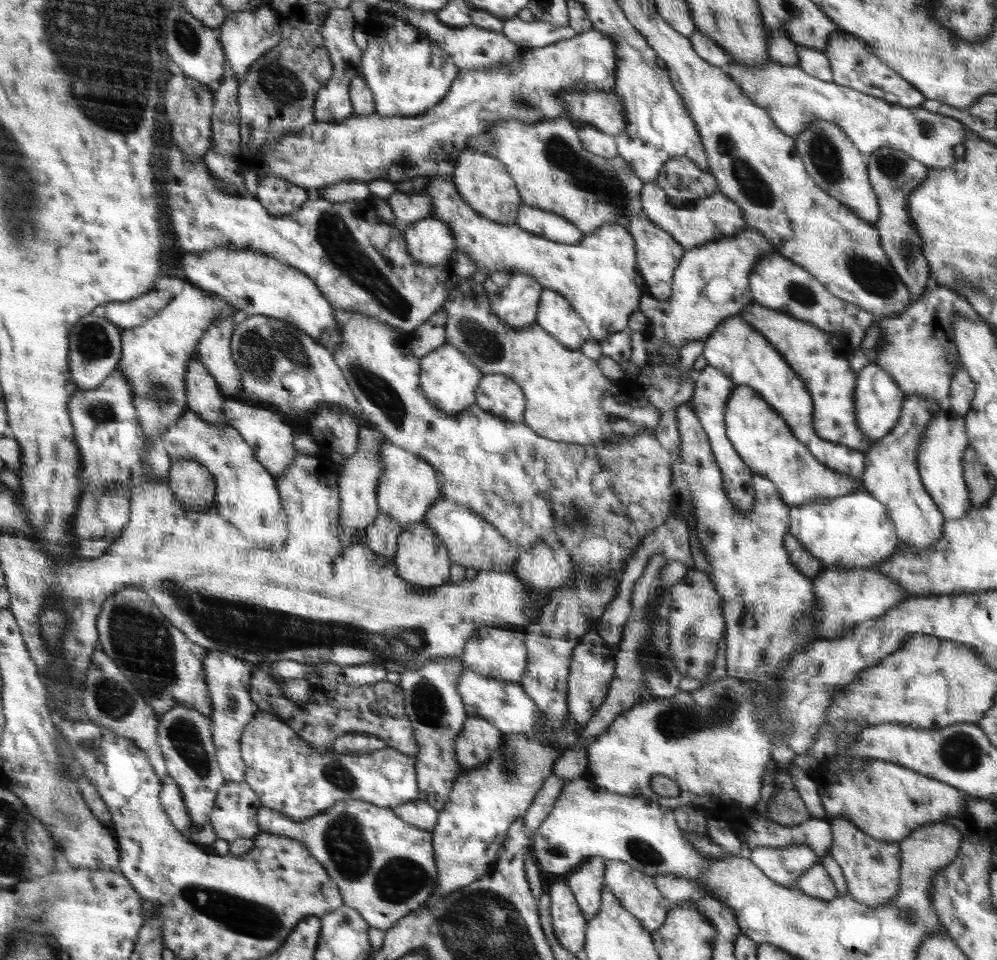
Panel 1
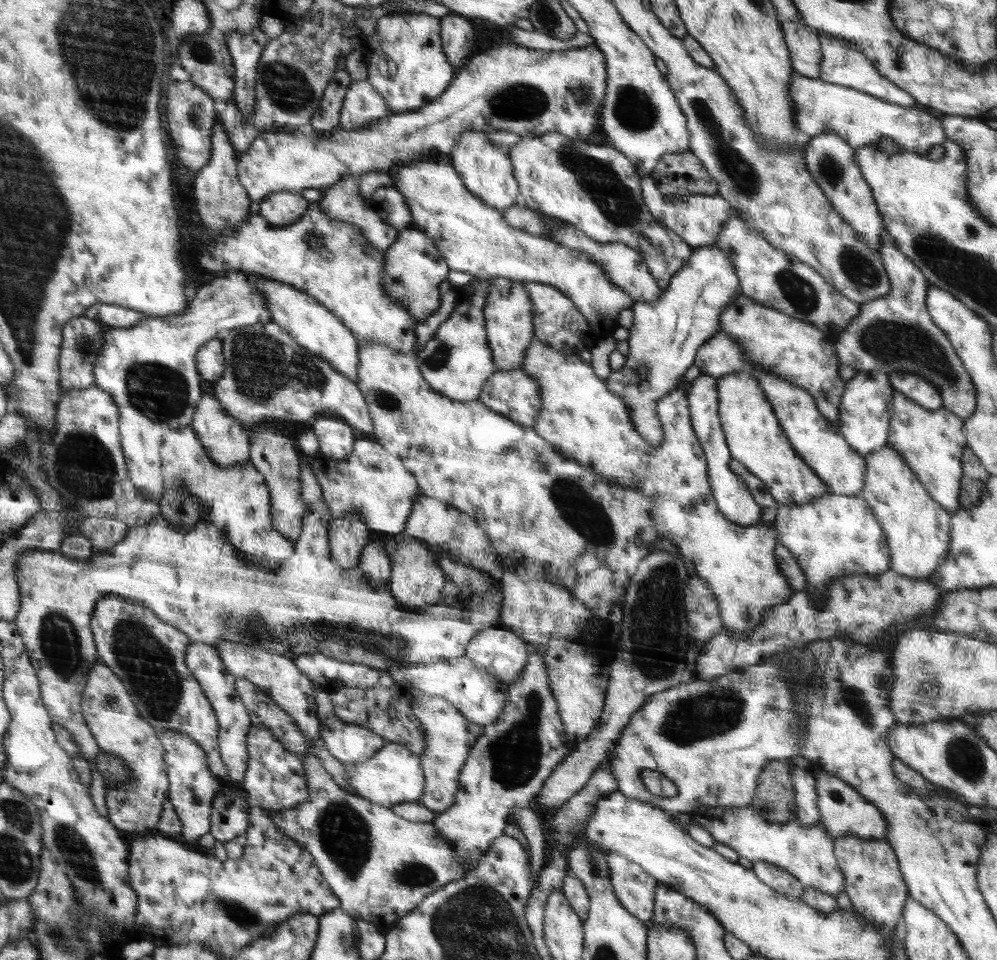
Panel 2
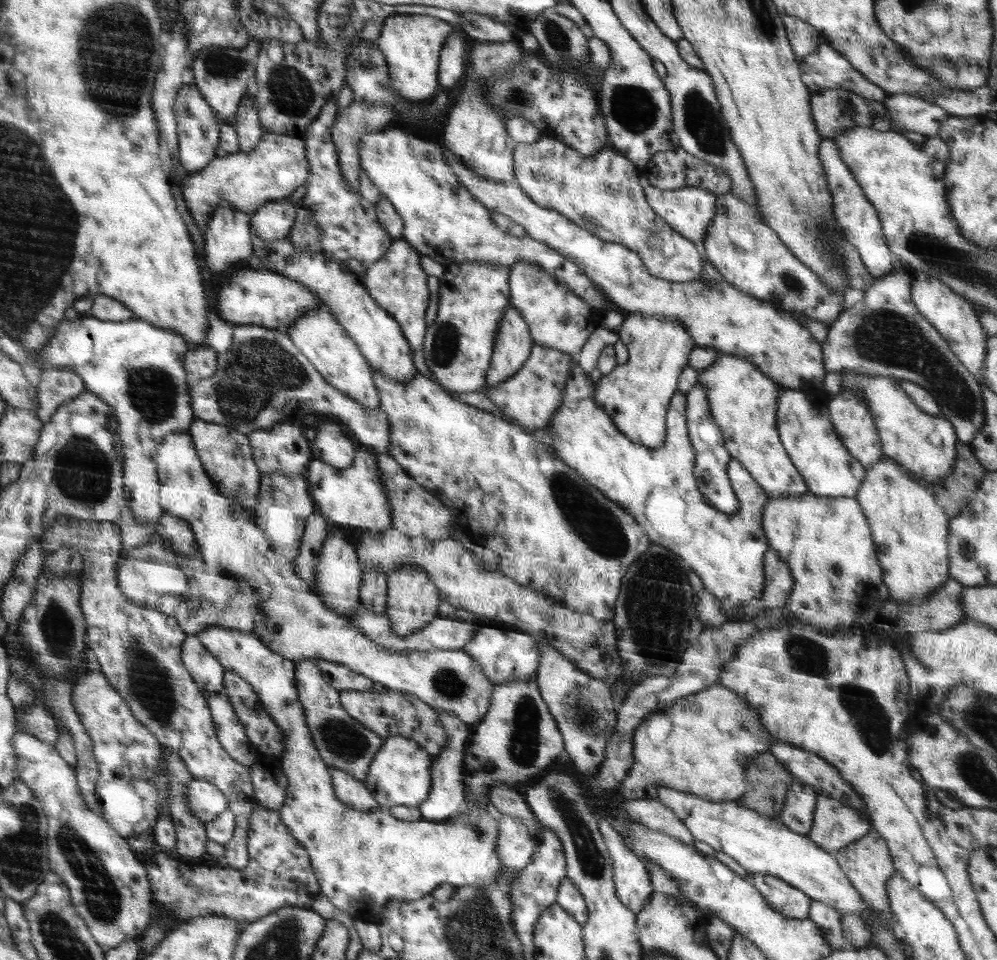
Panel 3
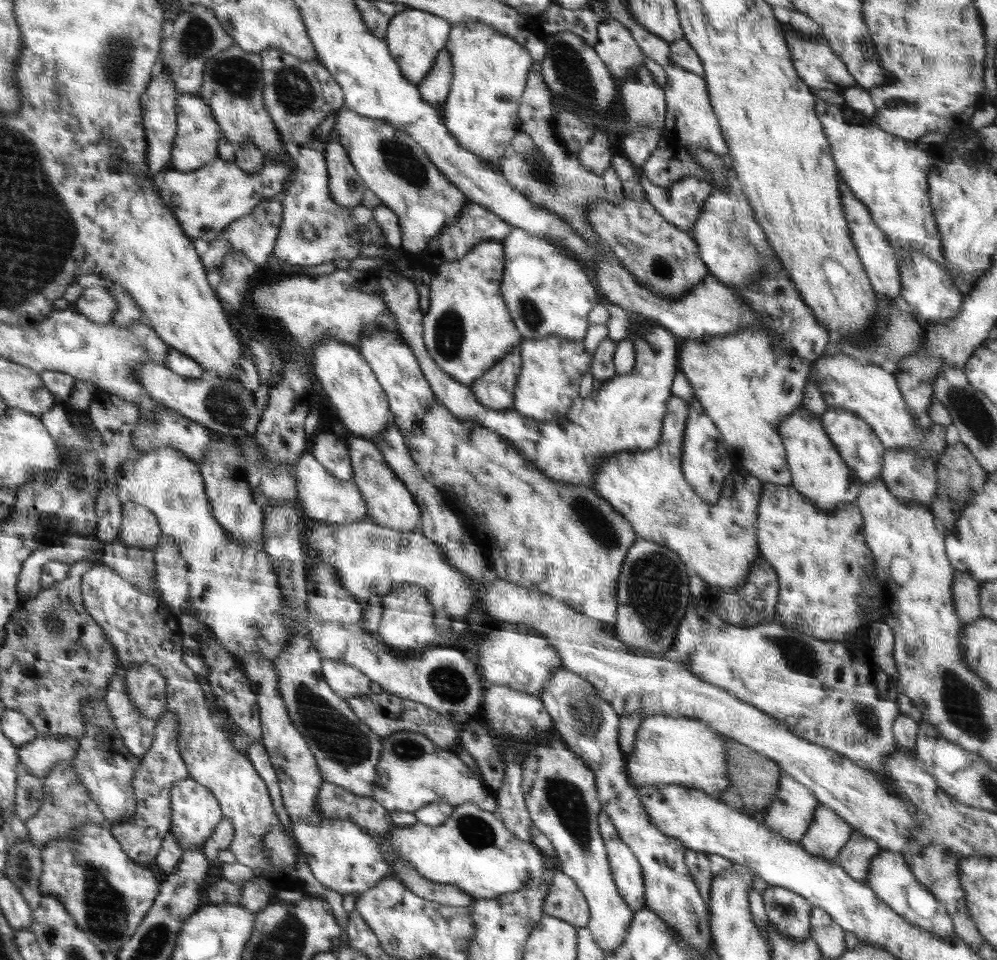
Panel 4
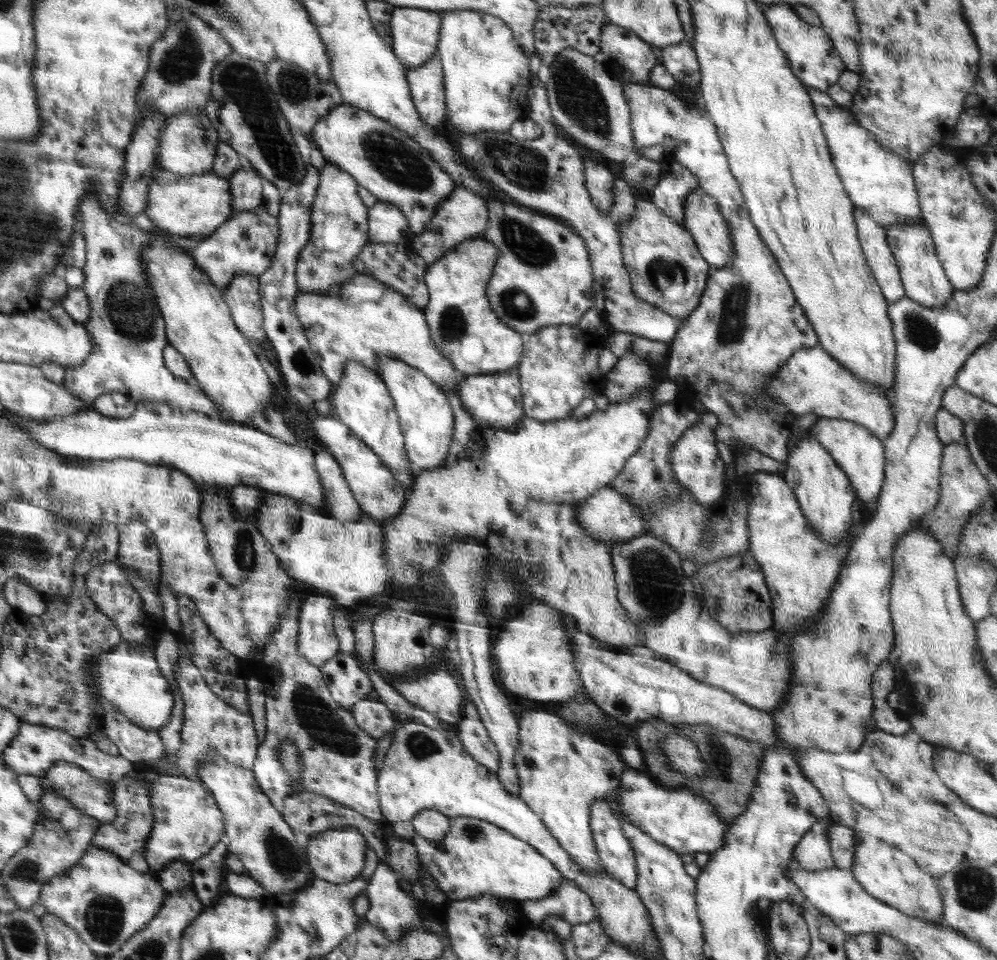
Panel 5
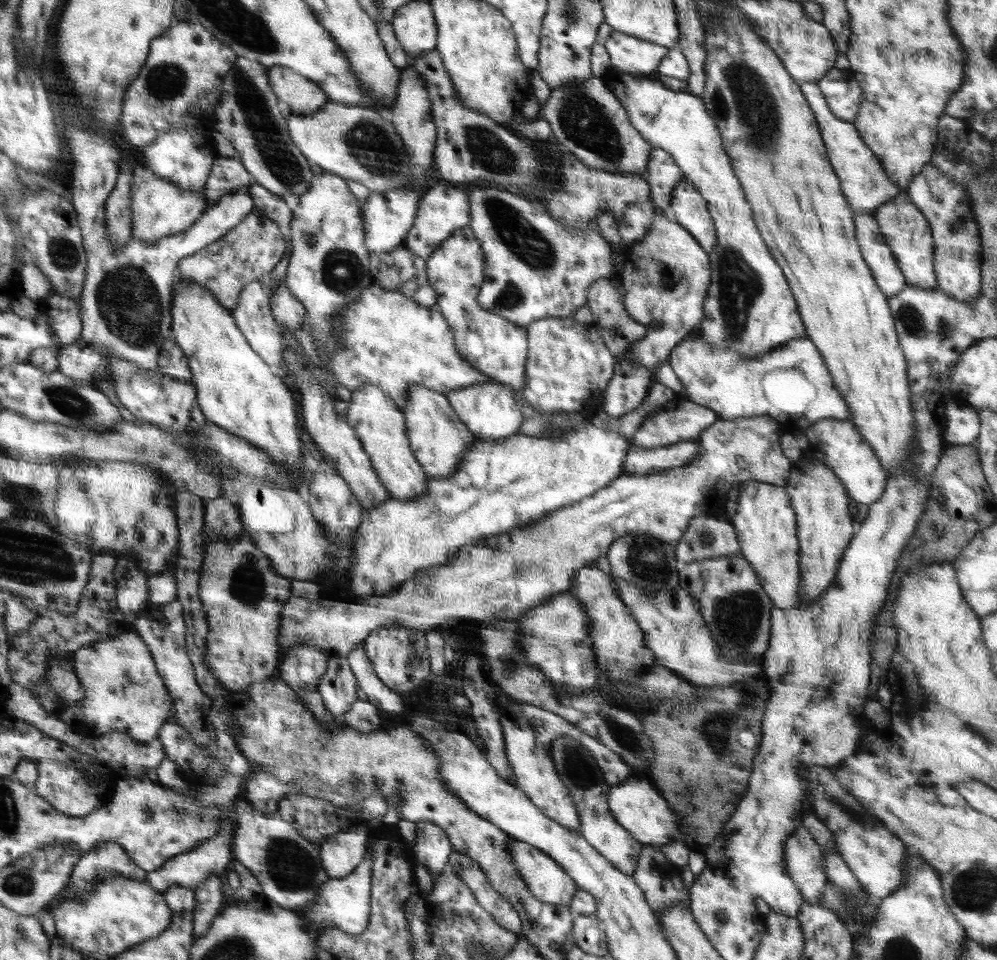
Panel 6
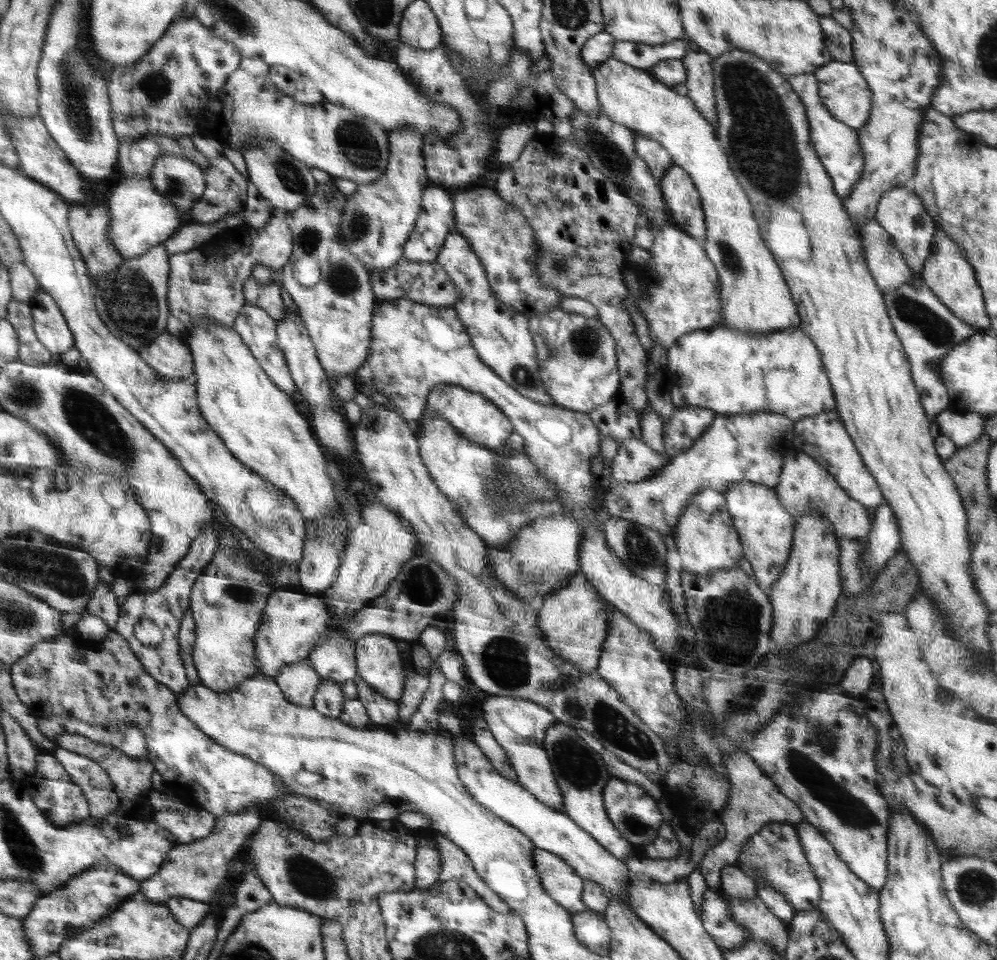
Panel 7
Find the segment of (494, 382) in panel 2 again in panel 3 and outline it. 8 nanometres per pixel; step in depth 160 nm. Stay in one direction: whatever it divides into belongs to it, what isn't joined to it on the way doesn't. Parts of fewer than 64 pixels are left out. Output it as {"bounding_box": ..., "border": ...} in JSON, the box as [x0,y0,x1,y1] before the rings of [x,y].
{"bounding_box":[485,345,576,429],"border":[[[535,345],[528,362],[520,371],[510,376],[505,383],[485,390],[485,394],[505,415],[513,418],[516,424],[529,429],[546,427],[561,406],[566,378],[575,361],[576,358],[571,354],[557,351],[555,348]]]}

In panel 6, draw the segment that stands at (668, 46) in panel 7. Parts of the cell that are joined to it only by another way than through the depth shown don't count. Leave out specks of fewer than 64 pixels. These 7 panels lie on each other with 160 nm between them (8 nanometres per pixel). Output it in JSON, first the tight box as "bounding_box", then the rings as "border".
{"bounding_box":[604,31,668,74],"border":[[[618,31],[607,37],[604,48],[608,51],[612,67],[630,74],[657,74],[661,60],[668,54],[668,48],[660,44]]]}

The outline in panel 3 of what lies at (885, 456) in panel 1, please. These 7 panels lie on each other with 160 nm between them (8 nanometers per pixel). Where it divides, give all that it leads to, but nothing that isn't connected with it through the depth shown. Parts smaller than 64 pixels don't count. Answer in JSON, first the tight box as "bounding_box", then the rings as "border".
{"bounding_box":[855,457,950,604],"border":[[[883,457],[866,469],[865,479],[855,494],[870,525],[874,550],[882,569],[889,598],[895,604],[927,600],[949,579],[948,535],[950,518],[938,506],[930,489],[918,484],[894,459]]]}

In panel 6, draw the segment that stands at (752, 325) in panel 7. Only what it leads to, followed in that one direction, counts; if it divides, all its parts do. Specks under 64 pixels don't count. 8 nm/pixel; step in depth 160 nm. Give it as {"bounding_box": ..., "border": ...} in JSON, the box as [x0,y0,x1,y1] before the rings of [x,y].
{"bounding_box":[600,67,808,359],"border":[[[614,67],[600,79],[616,93],[617,99],[627,109],[629,120],[634,128],[638,129],[651,145],[664,149],[673,156],[681,171],[684,172],[684,178],[698,188],[697,191],[709,204],[708,210],[713,217],[717,232],[716,244],[708,255],[711,265],[711,284],[702,308],[704,316],[702,316],[701,327],[691,335],[702,337],[707,340],[707,343],[713,345],[732,347],[739,357],[745,359],[765,355],[788,341],[808,337],[787,279],[758,232],[751,206],[733,171],[730,157],[724,150],[720,131],[714,120],[710,118],[702,98],[694,96],[693,93],[672,91],[658,79],[637,78],[636,75],[633,78],[632,74],[617,71]]]}

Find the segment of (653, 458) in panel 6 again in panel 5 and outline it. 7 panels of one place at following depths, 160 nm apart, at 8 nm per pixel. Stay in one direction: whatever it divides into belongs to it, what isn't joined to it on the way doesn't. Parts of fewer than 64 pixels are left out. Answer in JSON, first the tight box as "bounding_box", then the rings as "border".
{"bounding_box":[668,410,725,507],"border":[[[707,410],[701,414],[701,419],[677,440],[676,446],[668,455],[677,479],[692,493],[697,503],[704,507],[712,506],[714,502],[722,498],[724,492],[725,464],[720,458],[720,453],[718,453],[716,438],[713,433],[718,425],[718,417]]]}

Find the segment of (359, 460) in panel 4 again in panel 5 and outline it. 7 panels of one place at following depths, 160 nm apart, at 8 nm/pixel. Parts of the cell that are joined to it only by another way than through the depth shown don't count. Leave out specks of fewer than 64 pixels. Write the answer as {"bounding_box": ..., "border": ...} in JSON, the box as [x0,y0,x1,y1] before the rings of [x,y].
{"bounding_box":[312,415,408,522],"border":[[[318,415],[314,418],[312,430],[321,444],[332,451],[344,471],[345,479],[350,484],[353,496],[361,507],[362,514],[378,522],[397,518],[408,505],[408,491],[401,486],[394,472],[384,463],[354,431],[336,416]]]}

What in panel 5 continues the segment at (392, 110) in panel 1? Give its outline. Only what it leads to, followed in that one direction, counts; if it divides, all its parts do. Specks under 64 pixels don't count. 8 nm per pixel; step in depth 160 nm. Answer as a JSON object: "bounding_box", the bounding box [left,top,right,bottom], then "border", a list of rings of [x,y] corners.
{"bounding_box":[392,7,442,68],"border":[[[396,7],[392,16],[392,48],[402,64],[418,68],[428,63],[440,44],[442,16],[430,9]]]}

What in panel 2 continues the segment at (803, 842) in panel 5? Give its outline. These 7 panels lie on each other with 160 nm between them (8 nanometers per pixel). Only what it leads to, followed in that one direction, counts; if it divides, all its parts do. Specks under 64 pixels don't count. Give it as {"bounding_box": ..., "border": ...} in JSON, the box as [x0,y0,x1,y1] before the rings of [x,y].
{"bounding_box":[815,772,887,839],"border":[[[826,772],[816,776],[815,790],[817,793],[817,806],[819,808],[819,824],[824,826],[826,832],[836,839],[839,836],[851,834],[864,839],[884,839],[887,831],[885,816],[864,799],[860,793],[854,791],[844,780]]]}

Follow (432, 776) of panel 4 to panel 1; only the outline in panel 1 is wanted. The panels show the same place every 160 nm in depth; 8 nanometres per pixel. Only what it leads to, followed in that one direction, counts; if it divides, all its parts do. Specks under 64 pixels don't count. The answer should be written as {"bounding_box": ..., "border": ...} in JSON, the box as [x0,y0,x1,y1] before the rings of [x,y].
{"bounding_box":[241,712,420,821],"border":[[[262,712],[253,716],[254,724],[246,728],[246,736],[241,738],[241,756],[246,756],[250,772],[245,772],[245,781],[258,796],[262,806],[278,811],[283,818],[295,821],[312,818],[328,810],[342,800],[356,800],[391,809],[400,804],[417,799],[420,787],[417,784],[416,761],[414,757],[394,748],[384,748],[366,755],[338,755],[334,752],[322,753],[308,742],[302,741],[297,730],[282,721],[276,713]]]}

